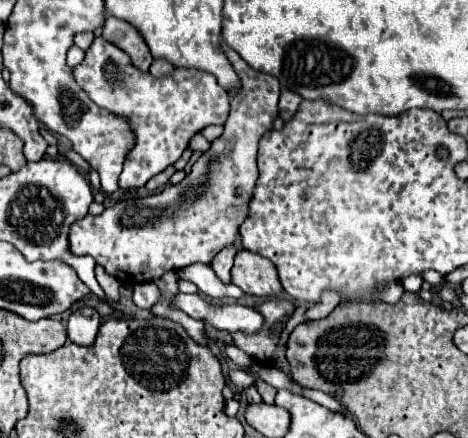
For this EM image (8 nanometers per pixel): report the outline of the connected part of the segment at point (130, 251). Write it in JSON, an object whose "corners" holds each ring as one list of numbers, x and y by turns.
{"corners":[[223,43,223,49,233,63,233,69,237,71,241,79,241,91,231,97,231,113,227,123,223,125,223,135,211,143,207,151,197,159,191,173,177,185,165,187,161,193,135,199,135,201,123,201,109,209,105,209,101,215,85,215,83,219,75,221,69,227,69,251,73,255,91,255,103,269,117,277,121,283,145,283,155,281,163,275,163,271,177,271,181,267,187,267,191,263,211,263,213,257,227,245,233,245,239,237,239,227,249,215,249,201,253,197,253,189,259,179,257,169,257,151,259,141,265,133,273,129,273,121,279,117,279,81,271,75,263,75,249,67,241,57]]}

